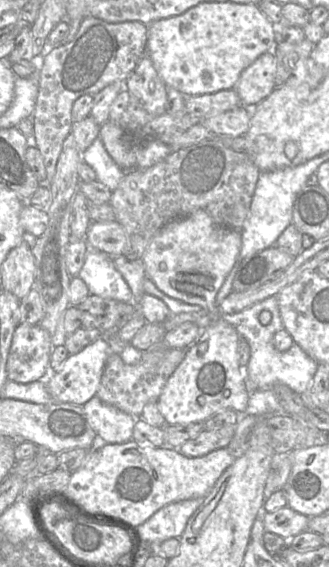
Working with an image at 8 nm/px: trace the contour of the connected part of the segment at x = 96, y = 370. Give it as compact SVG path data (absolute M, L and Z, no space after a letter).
M102 336L76 354L70 354L58 371L50 371L44 379L46 388L57 403L70 403L82 406L96 396L104 367L111 353L111 347Z

